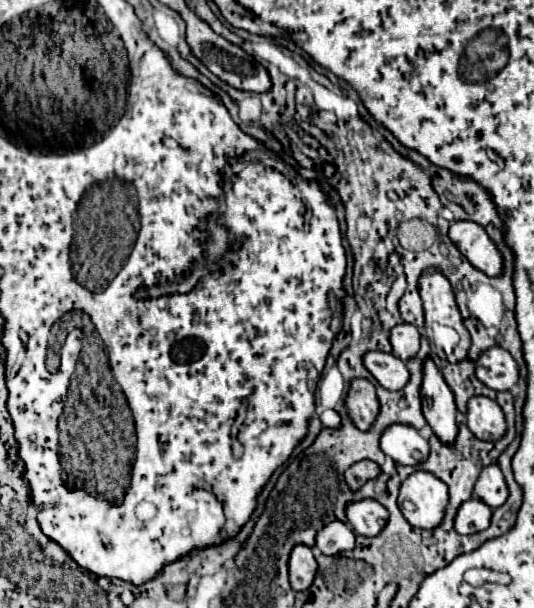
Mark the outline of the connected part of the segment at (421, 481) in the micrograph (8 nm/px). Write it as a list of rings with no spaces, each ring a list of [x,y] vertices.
[[[428,471],[412,473],[400,487],[398,505],[412,527],[436,529],[448,503],[448,487]]]

